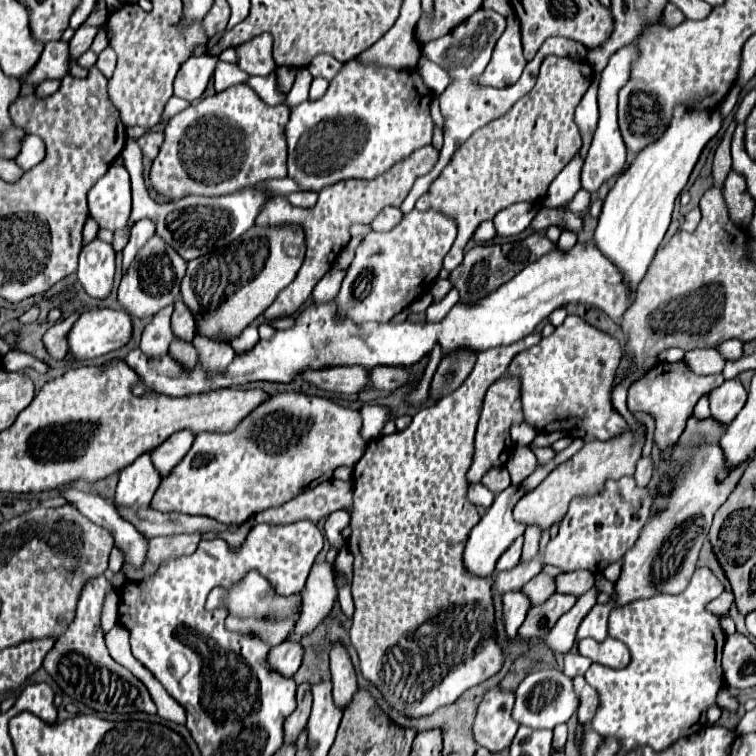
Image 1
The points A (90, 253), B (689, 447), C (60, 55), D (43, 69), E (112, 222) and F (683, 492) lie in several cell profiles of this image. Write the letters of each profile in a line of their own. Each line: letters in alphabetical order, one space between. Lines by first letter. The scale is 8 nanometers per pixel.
A
B F
C D
E

